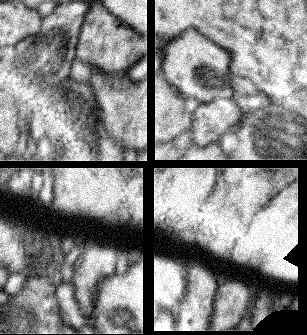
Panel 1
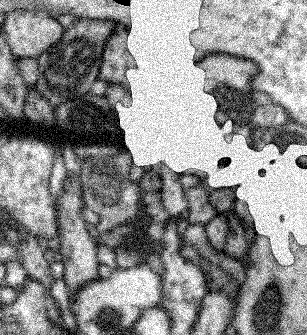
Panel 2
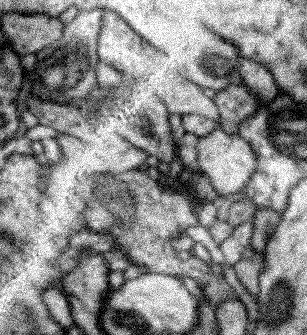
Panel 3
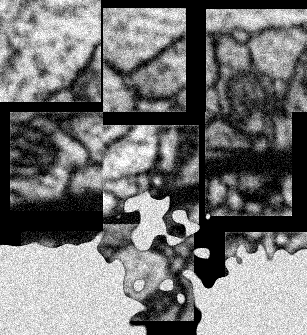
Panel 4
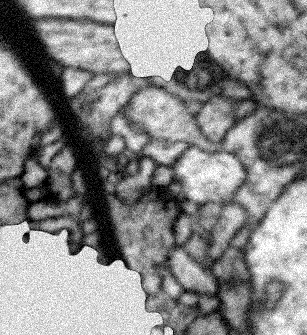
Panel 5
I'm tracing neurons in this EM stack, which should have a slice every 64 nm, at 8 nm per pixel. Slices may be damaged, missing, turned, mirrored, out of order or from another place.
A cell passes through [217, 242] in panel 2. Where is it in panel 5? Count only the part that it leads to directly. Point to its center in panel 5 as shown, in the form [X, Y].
[234, 216]

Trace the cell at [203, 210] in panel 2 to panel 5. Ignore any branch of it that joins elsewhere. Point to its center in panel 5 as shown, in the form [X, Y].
[199, 246]

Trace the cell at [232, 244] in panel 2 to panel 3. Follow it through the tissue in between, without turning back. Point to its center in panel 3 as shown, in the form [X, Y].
[250, 269]

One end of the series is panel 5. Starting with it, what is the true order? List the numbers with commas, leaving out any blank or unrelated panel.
5, 4, 3, 1, 2

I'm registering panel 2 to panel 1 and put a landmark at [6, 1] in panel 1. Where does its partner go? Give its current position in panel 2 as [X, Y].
[30, 10]

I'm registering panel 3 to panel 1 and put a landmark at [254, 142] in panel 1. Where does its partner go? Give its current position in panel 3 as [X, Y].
[270, 139]

